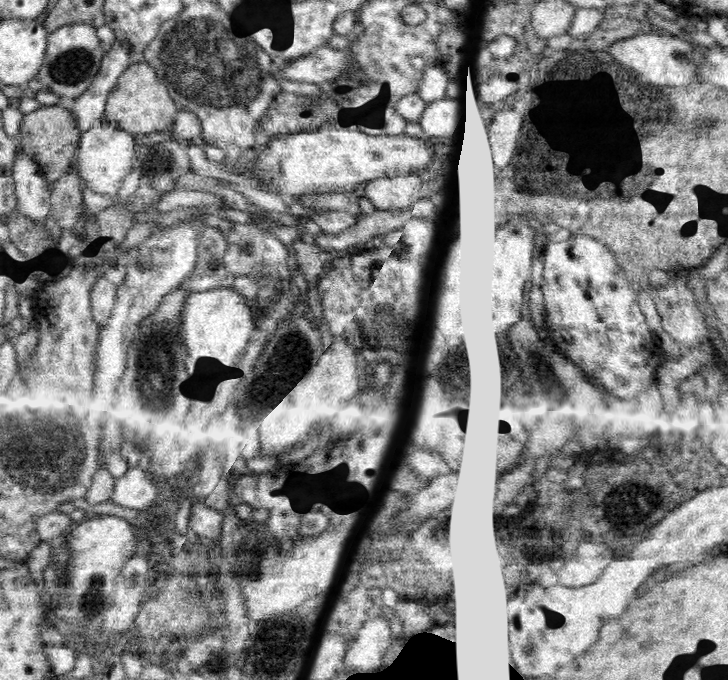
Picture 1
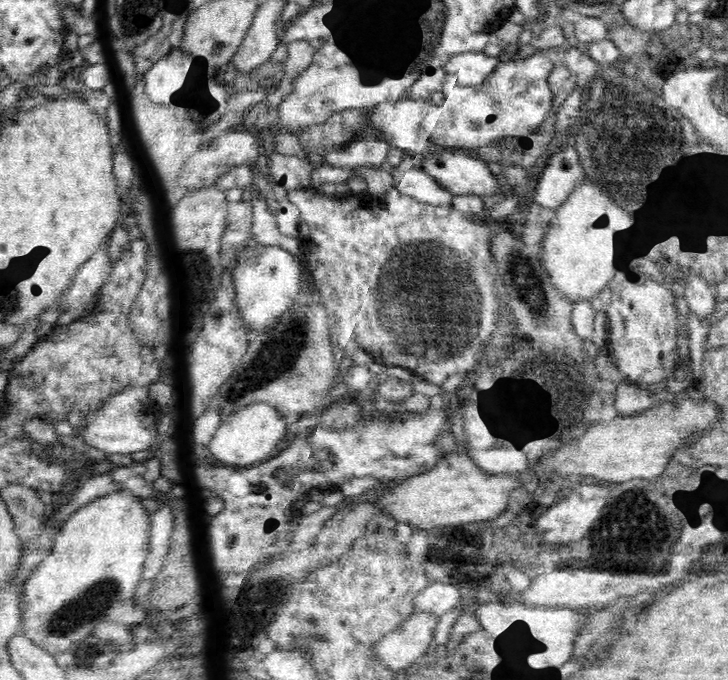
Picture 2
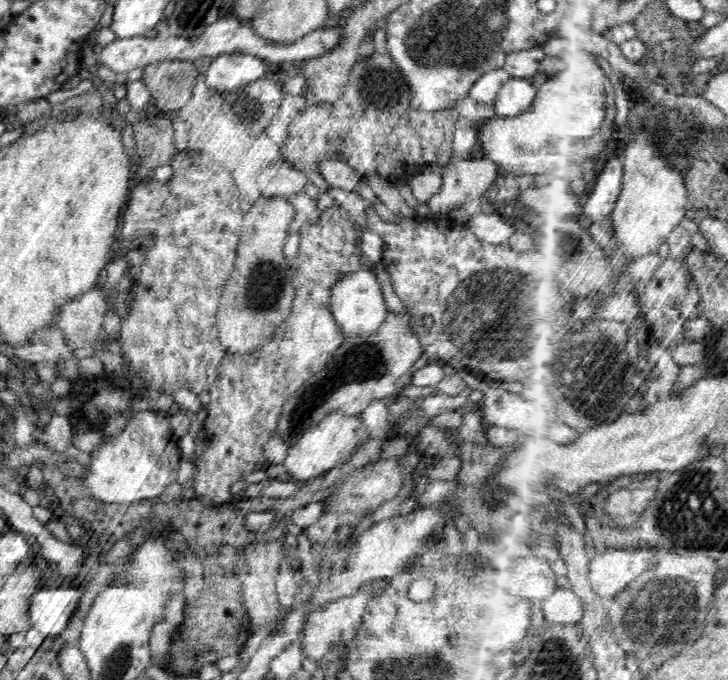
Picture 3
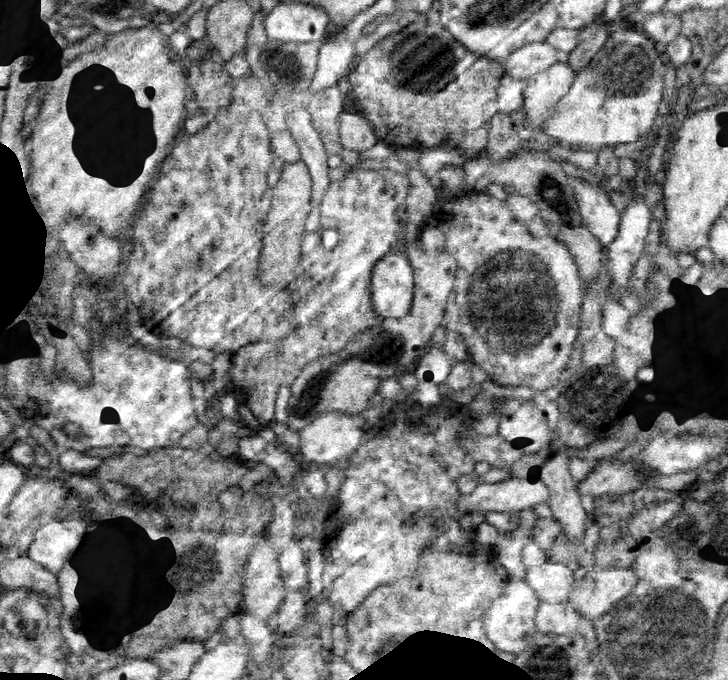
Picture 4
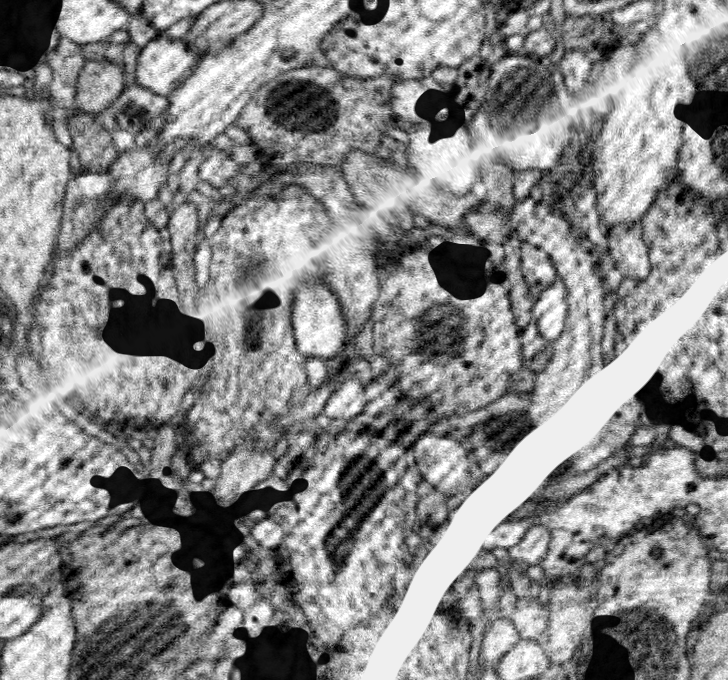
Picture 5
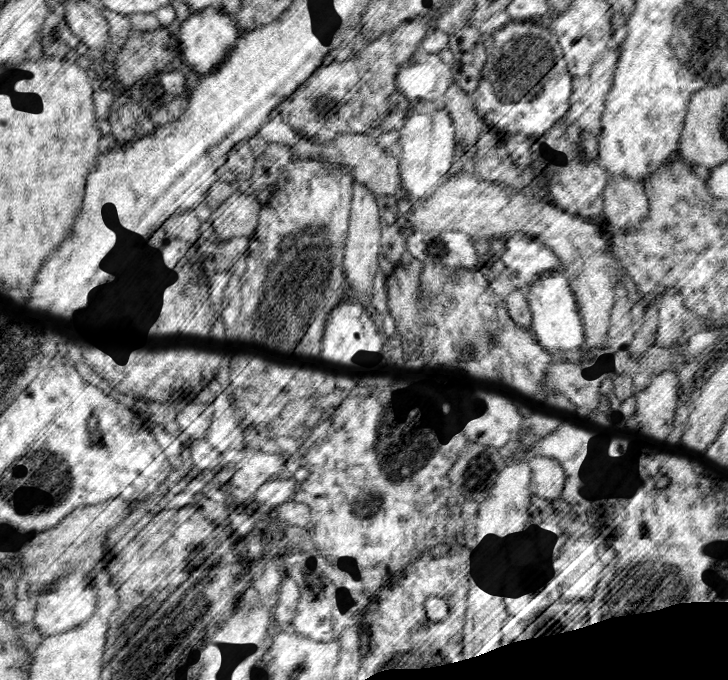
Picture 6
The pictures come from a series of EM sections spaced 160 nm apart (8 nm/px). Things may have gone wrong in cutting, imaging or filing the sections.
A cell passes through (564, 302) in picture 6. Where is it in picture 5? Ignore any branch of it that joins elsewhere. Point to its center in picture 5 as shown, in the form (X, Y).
(552, 306)

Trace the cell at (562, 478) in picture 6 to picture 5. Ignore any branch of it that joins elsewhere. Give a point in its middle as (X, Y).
(533, 549)

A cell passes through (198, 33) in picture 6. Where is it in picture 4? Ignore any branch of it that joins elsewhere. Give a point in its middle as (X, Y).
(298, 22)

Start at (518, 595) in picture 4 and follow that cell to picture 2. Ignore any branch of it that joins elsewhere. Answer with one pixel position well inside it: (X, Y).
(396, 653)

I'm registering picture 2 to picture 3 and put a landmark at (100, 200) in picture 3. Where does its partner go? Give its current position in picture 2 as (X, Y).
(97, 177)

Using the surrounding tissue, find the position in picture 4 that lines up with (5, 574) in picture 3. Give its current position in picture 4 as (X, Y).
(0, 497)

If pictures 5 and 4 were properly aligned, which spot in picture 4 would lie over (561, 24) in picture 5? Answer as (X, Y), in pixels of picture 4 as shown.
(677, 4)

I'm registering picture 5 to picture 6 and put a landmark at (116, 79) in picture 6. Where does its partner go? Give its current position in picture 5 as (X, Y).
(81, 102)

